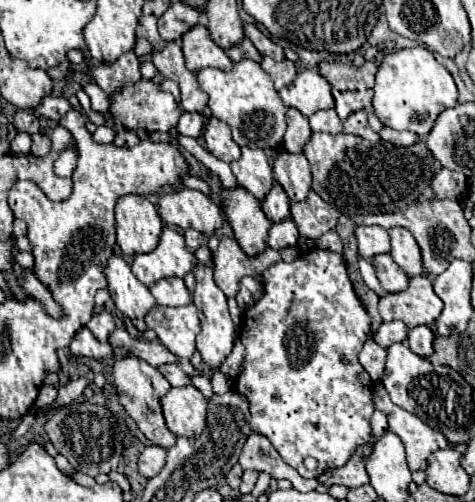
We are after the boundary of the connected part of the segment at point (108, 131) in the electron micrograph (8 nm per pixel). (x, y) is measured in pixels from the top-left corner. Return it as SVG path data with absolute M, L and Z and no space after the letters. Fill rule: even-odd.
M101 125L101 127L97 127L97 131L93 133L93 141L95 141L95 143L111 143L113 137L115 137L115 131L113 131L113 127L109 127L109 125Z

